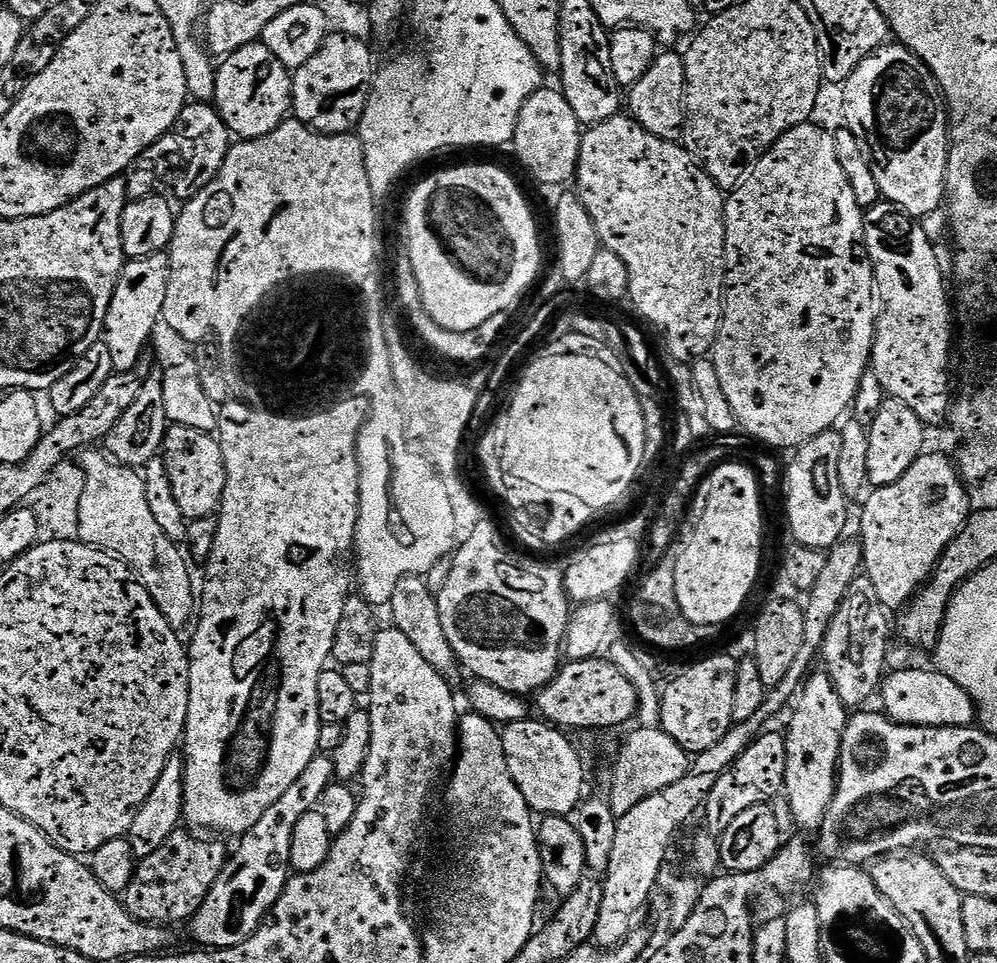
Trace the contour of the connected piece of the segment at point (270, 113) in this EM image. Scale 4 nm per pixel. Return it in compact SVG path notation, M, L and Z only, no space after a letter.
M275 58L267 59L261 64L254 65L249 72L242 73L236 80L236 89L233 90L232 97L218 104L221 119L225 121L229 131L239 137L241 141L268 136L275 128L279 128L284 123L292 108L293 73L282 61Z

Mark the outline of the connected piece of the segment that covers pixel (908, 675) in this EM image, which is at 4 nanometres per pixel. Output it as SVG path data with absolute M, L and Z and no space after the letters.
M904 668L901 672L892 672L883 677L882 696L884 708L889 720L897 724L913 724L916 728L967 728L977 719L978 709L973 704L970 694L946 678L938 670L927 672L924 668Z

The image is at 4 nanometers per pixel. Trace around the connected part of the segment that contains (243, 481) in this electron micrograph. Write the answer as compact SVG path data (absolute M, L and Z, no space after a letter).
M348 404L345 408L336 408L336 406L329 407L326 414L321 414L317 419L312 420L284 420L275 419L272 415L263 415L260 412L254 412L254 410L248 410L244 406L228 406L225 409L219 409L216 416L218 420L216 422L216 437L219 442L220 449L223 452L223 460L226 462L228 480L227 490L224 492L224 500L221 504L221 509L218 513L216 532L212 542L211 552L204 563L204 588L200 590L200 601L198 604L198 613L196 616L196 623L193 627L194 634L192 636L192 644L190 640L190 663L192 666L192 689L190 690L190 698L188 699L188 727L184 730L184 738L182 741L183 755L186 757L186 763L184 766L184 814L183 819L190 822L196 828L213 828L216 832L229 832L234 838L240 838L245 832L251 830L262 814L269 808L274 806L286 790L290 786L297 782L301 775L311 766L312 760L316 759L320 748L320 729L322 729L322 723L320 721L319 712L319 694L318 694L318 680L322 676L325 669L329 667L330 662L334 656L334 649L336 647L336 635L340 629L340 624L344 620L344 610L350 603L350 597L348 597L348 587L351 589L354 584L353 569L350 567L350 560L347 560L344 555L347 552L353 551L353 544L355 542L356 527L359 520L359 466L358 466L358 454L356 453L356 439L359 438L360 429L364 427L366 421L369 419L370 412L367 407L355 408L354 405Z

